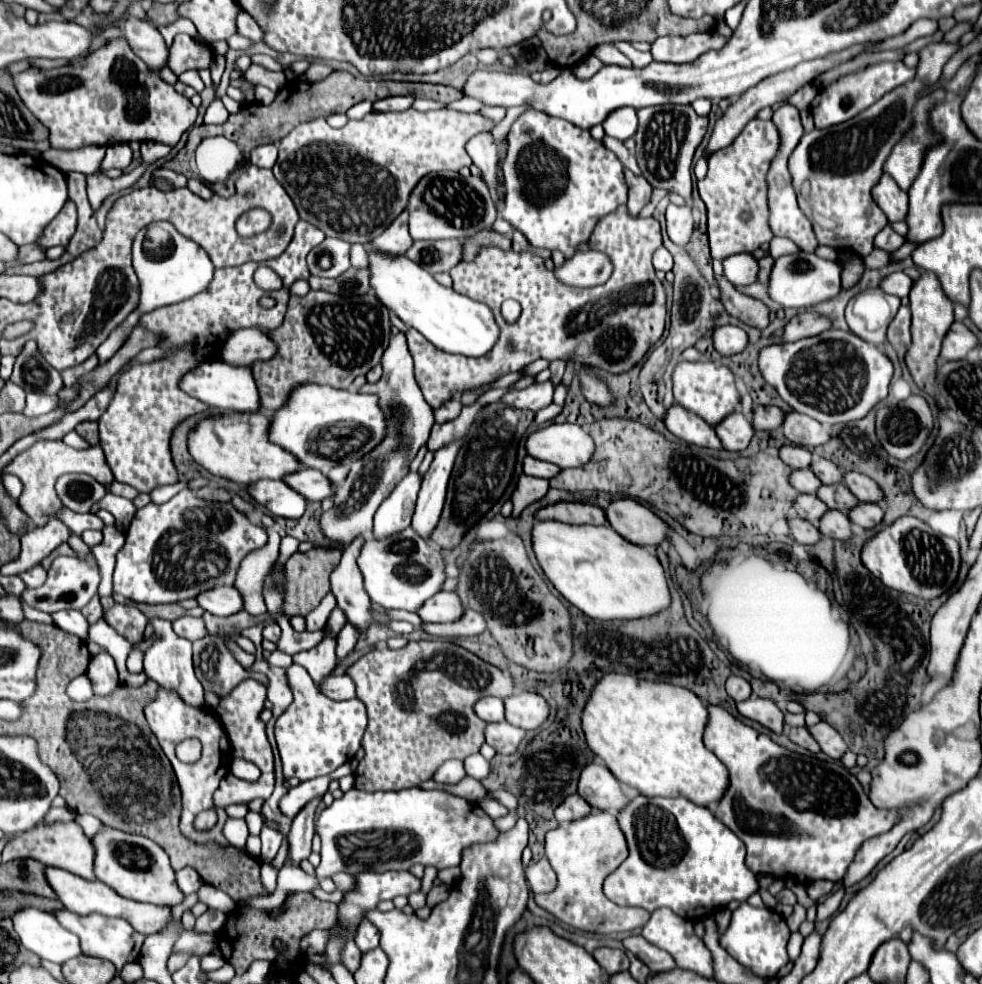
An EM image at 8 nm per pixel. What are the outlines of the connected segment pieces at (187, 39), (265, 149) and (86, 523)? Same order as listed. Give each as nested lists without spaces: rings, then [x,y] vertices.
[[[177,34],[171,44],[171,56],[169,56],[169,68],[179,76],[187,70],[201,70],[209,68],[209,62],[213,60],[213,52],[209,46],[197,42],[195,38],[187,34]]]
[[[265,144],[265,146],[259,146],[251,152],[251,162],[259,168],[273,168],[277,160],[277,146],[275,144]]]
[[[63,508],[61,522],[67,524],[73,534],[83,534],[85,530],[103,530],[105,526],[101,518],[97,518],[95,514],[75,514],[75,512],[69,512],[67,508]]]

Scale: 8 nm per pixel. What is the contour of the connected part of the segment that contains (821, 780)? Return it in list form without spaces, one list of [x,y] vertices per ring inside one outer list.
[[[707,704],[709,720],[703,732],[703,742],[707,750],[717,754],[717,758],[729,770],[729,786],[723,798],[717,802],[715,818],[733,830],[747,846],[747,868],[753,874],[765,876],[783,876],[797,882],[815,882],[831,880],[839,882],[847,872],[857,848],[871,836],[891,830],[899,822],[899,810],[881,810],[871,804],[859,780],[839,762],[823,762],[811,756],[801,756],[789,752],[775,744],[769,736],[759,734],[757,730],[745,726],[733,718],[721,706]]]

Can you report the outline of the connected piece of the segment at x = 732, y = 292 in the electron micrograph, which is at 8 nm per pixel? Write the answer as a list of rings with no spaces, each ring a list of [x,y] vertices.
[[[717,278],[717,282],[721,288],[721,300],[731,316],[759,330],[765,330],[769,326],[769,308],[761,300],[741,294],[731,282],[723,278]]]

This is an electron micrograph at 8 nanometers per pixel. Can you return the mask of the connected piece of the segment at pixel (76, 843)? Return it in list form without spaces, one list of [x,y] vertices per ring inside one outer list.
[[[41,820],[35,828],[27,830],[27,832],[19,832],[3,848],[3,862],[15,860],[15,858],[33,858],[33,860],[43,862],[45,866],[57,866],[57,868],[69,870],[69,872],[73,872],[73,874],[77,874],[81,878],[95,880],[95,874],[93,874],[95,850],[91,846],[89,838],[83,834],[83,828],[77,822],[53,822],[53,824],[47,824],[45,820]]]

